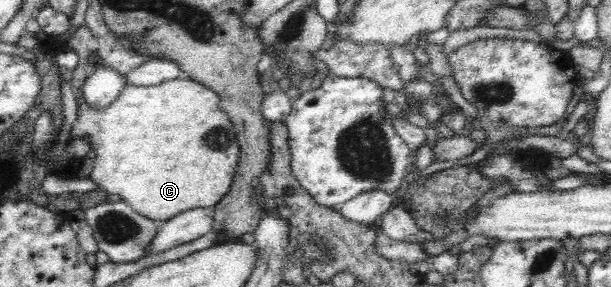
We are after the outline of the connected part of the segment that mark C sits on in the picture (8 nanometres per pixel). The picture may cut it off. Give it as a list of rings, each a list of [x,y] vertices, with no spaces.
[[[76,67],[72,75],[71,87],[75,94],[75,99],[79,102],[77,109],[78,118],[73,123],[72,137],[90,135],[91,147],[95,150],[95,166],[89,175],[89,179],[91,179],[100,190],[111,195],[118,195],[119,199],[124,200],[136,213],[155,221],[157,224],[161,224],[166,220],[176,217],[178,214],[194,208],[212,209],[230,191],[233,177],[237,170],[241,149],[237,142],[234,127],[227,117],[227,114],[219,108],[220,100],[218,94],[214,93],[214,91],[190,78],[184,80],[176,78],[150,87],[138,87],[127,83],[122,87],[122,91],[120,91],[118,97],[116,97],[108,107],[101,110],[92,110],[88,108],[88,104],[84,102],[84,96],[82,95],[83,91],[81,89],[83,87],[84,77],[83,72],[80,71],[80,67]]]

